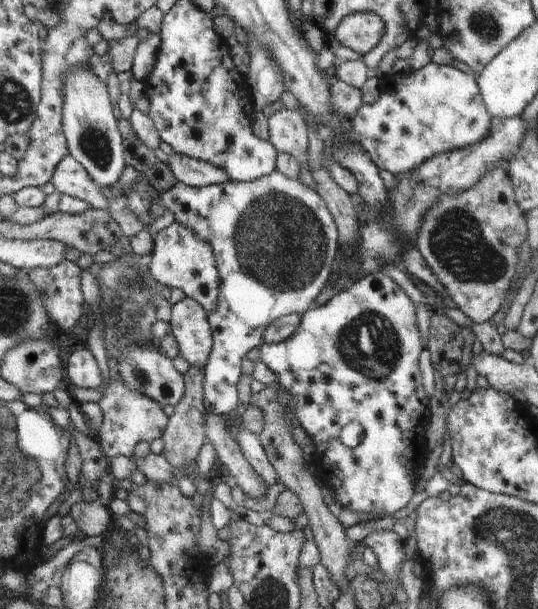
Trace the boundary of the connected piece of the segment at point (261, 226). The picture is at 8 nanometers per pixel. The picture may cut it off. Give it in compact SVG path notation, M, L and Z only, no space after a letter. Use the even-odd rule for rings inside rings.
M274 170L271 174L259 177L258 179L249 182L237 182L230 179L222 182L221 184L210 184L195 188L186 185L182 182L176 182L174 187L168 188L166 191L157 192L154 190L149 195L150 202L160 203L164 207L165 211L172 211L174 213L175 221L180 225L191 229L194 235L201 241L206 242L207 245L212 248L216 269L219 273L220 287L217 293L217 300L212 310L207 311L207 320L211 329L213 344L211 347L210 355L205 363L204 379L203 379L203 399L205 409L208 412L213 412L217 416L230 417L234 415L236 407L239 404L239 395L236 390L236 384L239 382L242 370L240 369L240 363L244 356L250 349L259 347L263 343L262 336L259 335L265 327L268 327L272 320L278 319L282 316L290 314L304 315L306 311L314 306L314 301L318 297L319 293L327 285L331 277L331 272L335 265L335 259L339 249L339 233L337 232L337 225L329 209L326 207L324 200L316 190L306 186L300 180L290 179L286 177L281 171Z

